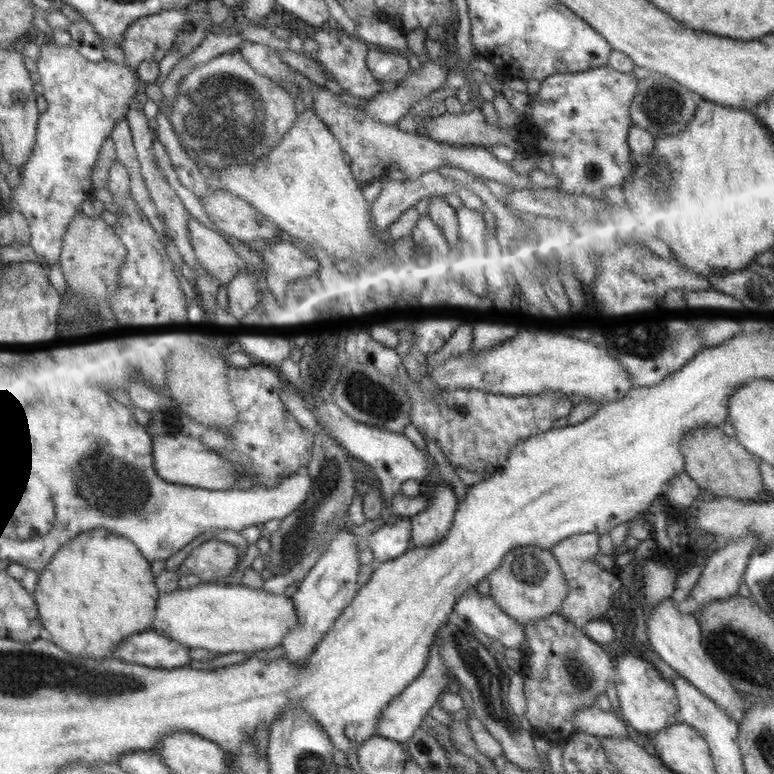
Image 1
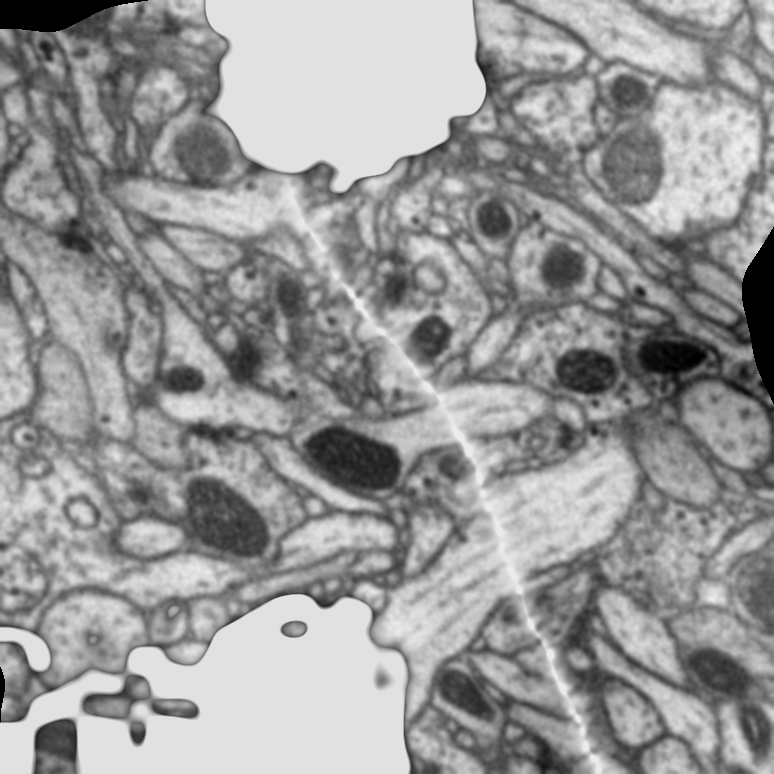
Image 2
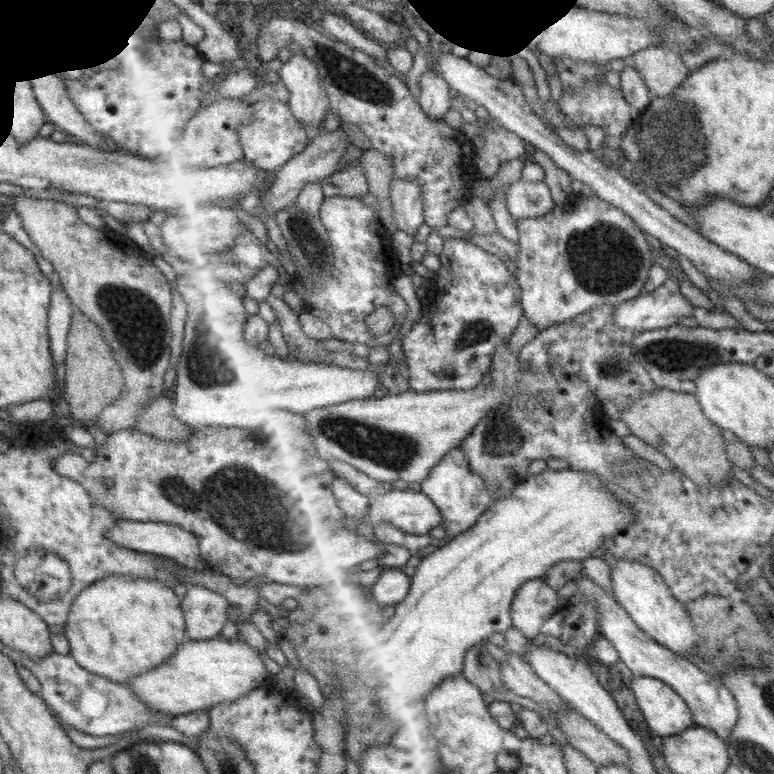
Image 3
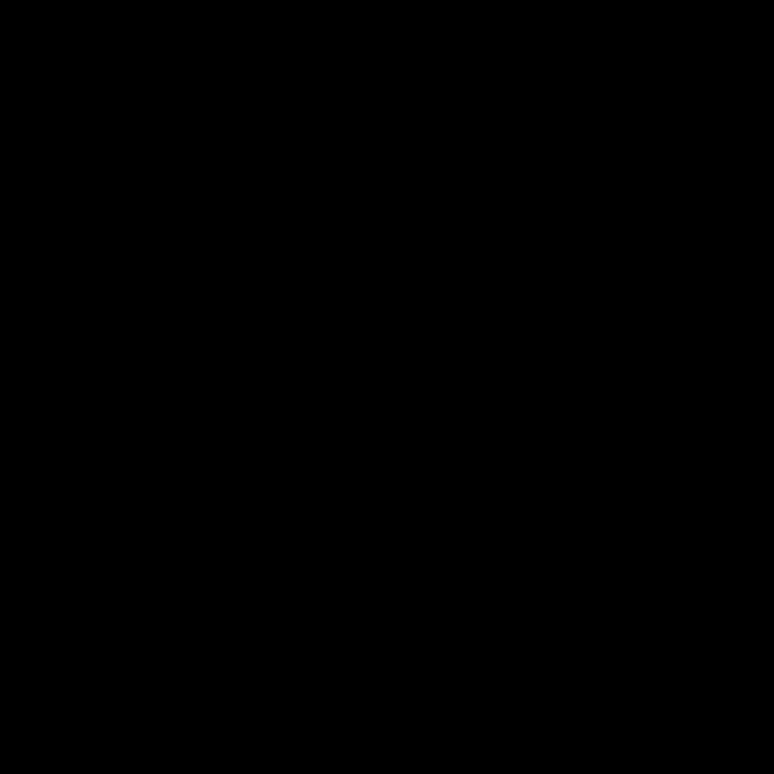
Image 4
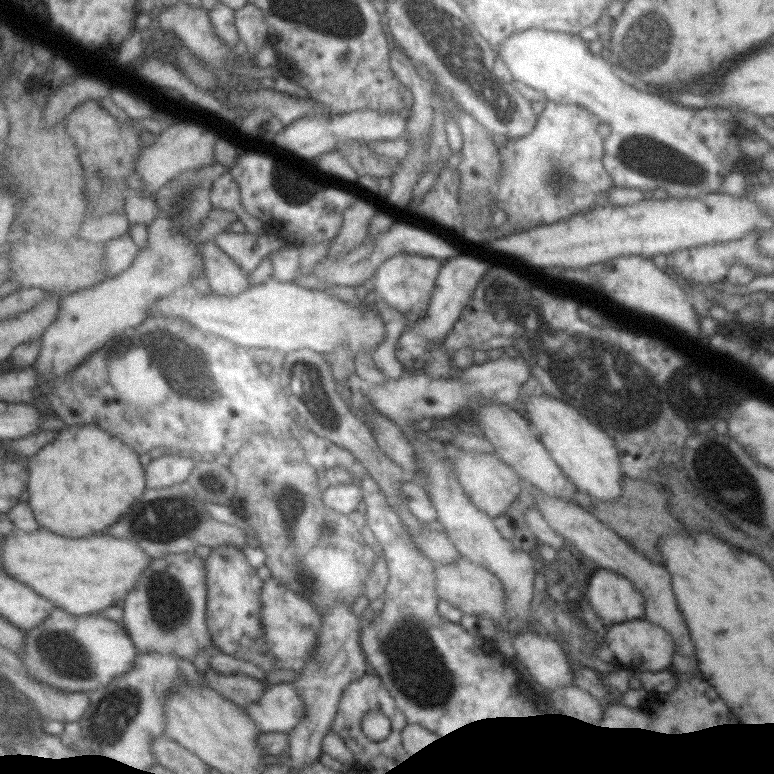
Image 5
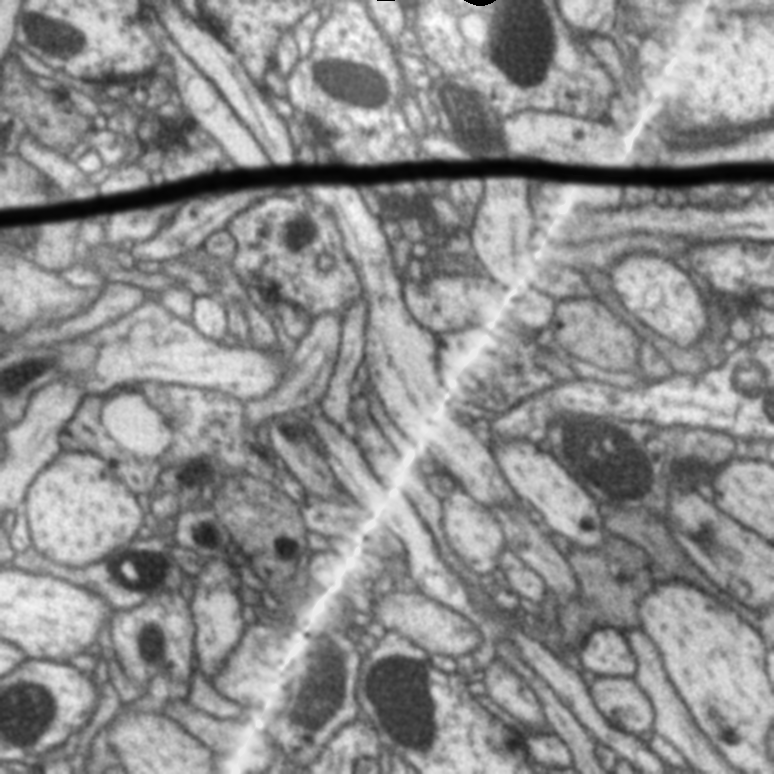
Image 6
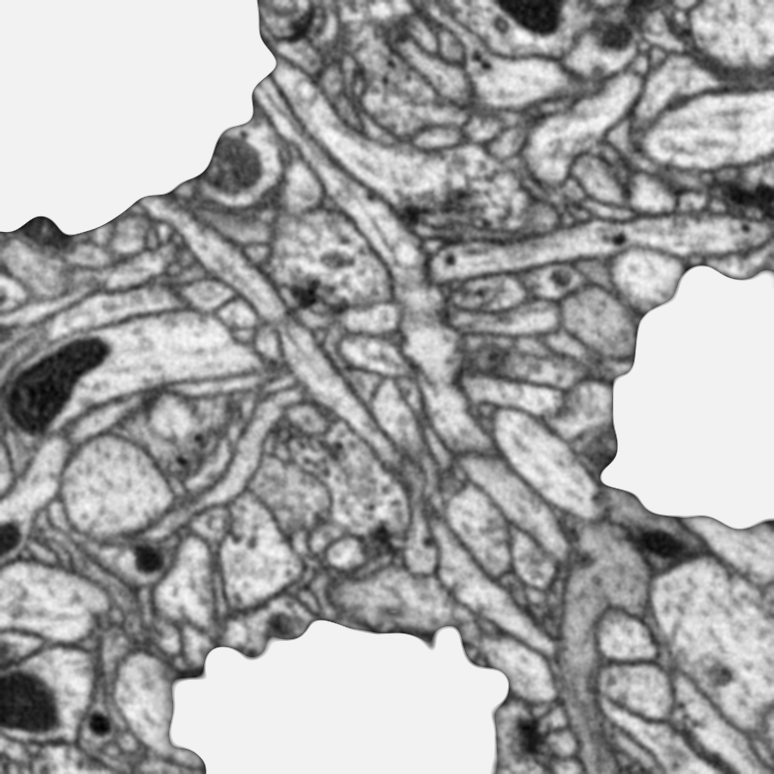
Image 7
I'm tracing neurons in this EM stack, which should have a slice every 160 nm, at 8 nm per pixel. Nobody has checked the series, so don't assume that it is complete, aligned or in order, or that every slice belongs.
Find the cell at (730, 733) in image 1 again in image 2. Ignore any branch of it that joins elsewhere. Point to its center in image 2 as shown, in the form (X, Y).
(684, 716)

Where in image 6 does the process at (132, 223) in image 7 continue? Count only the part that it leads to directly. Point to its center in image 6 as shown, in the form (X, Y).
(139, 221)

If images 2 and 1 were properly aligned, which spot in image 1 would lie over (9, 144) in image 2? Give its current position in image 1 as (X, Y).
(37, 96)

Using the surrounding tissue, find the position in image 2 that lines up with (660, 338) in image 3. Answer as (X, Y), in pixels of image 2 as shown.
(628, 344)

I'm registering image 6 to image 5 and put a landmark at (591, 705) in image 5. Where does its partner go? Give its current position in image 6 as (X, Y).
(580, 765)

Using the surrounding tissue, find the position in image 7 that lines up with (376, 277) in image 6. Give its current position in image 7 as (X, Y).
(404, 273)

